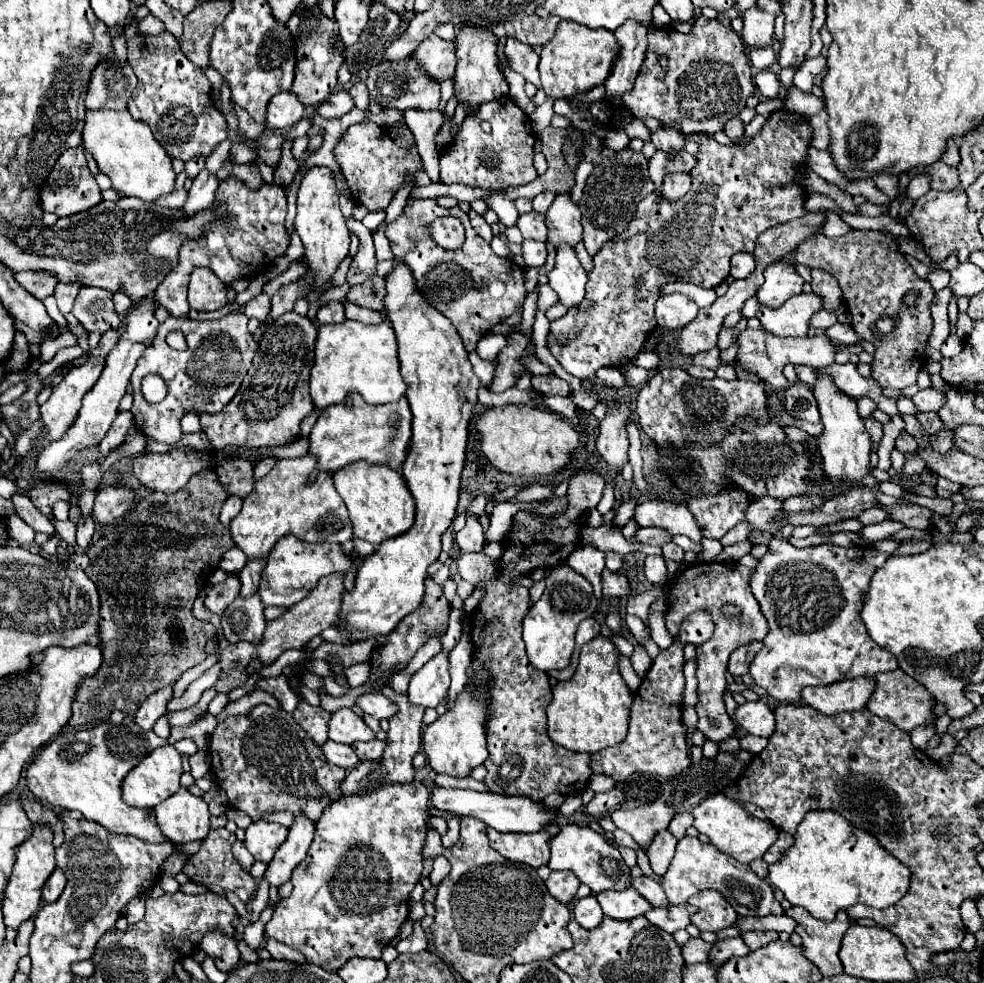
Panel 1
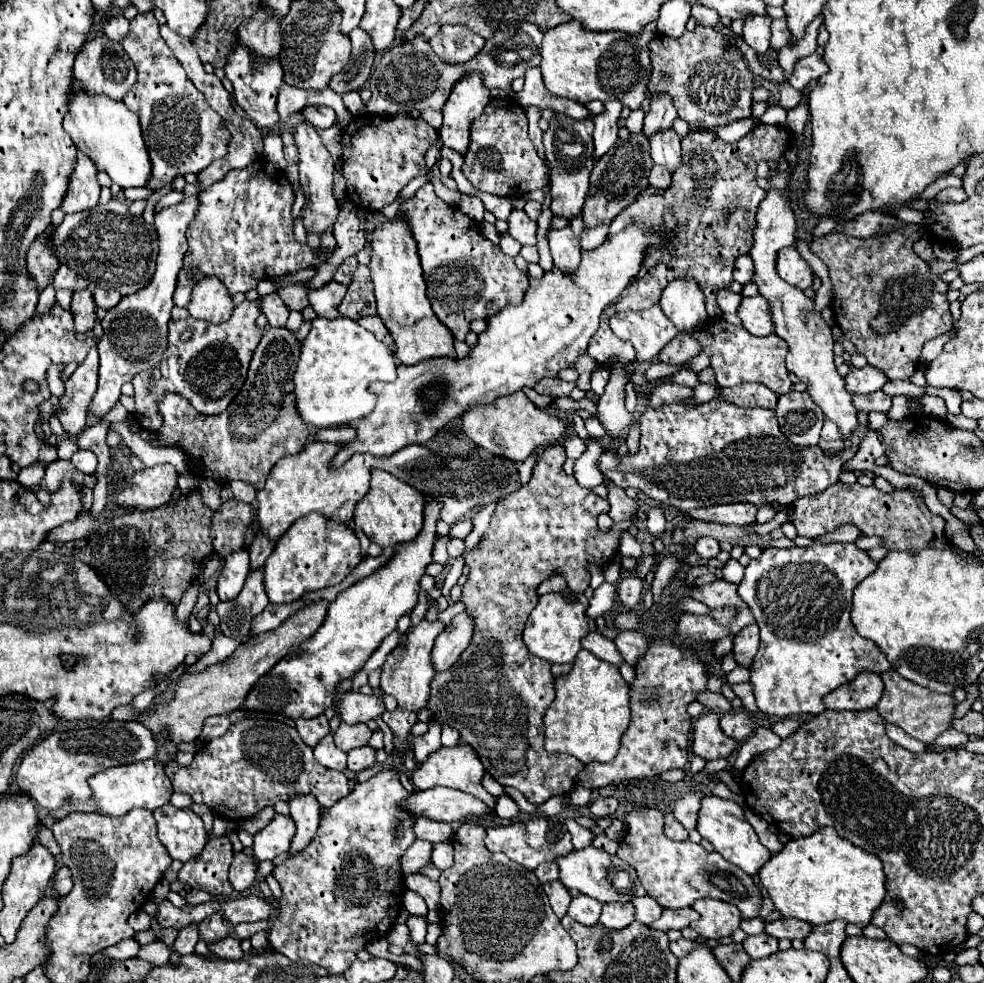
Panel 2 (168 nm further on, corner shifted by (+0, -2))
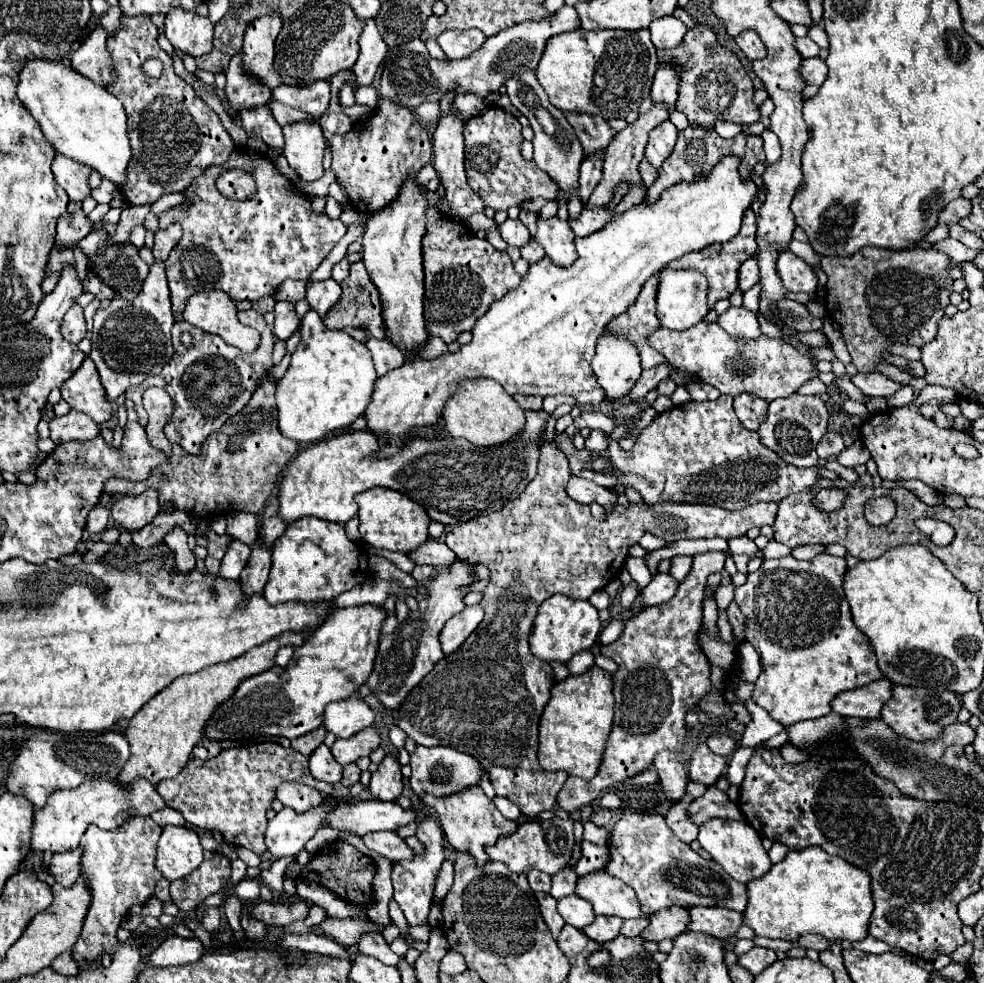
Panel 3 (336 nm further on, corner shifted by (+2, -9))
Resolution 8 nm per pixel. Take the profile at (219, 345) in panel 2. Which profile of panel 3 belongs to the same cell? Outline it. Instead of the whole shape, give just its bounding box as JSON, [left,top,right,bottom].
[127,310,277,454]

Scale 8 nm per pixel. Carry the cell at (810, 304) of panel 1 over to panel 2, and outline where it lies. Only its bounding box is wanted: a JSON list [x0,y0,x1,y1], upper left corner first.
[739,295,773,335]

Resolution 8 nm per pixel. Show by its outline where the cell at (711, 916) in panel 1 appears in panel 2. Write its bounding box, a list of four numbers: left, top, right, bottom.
[691,899,741,939]

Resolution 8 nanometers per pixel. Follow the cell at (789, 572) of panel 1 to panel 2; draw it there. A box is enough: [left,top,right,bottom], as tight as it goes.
[739,543,891,717]

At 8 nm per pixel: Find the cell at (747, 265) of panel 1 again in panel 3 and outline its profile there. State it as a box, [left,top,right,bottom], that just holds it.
[739,256,759,292]

